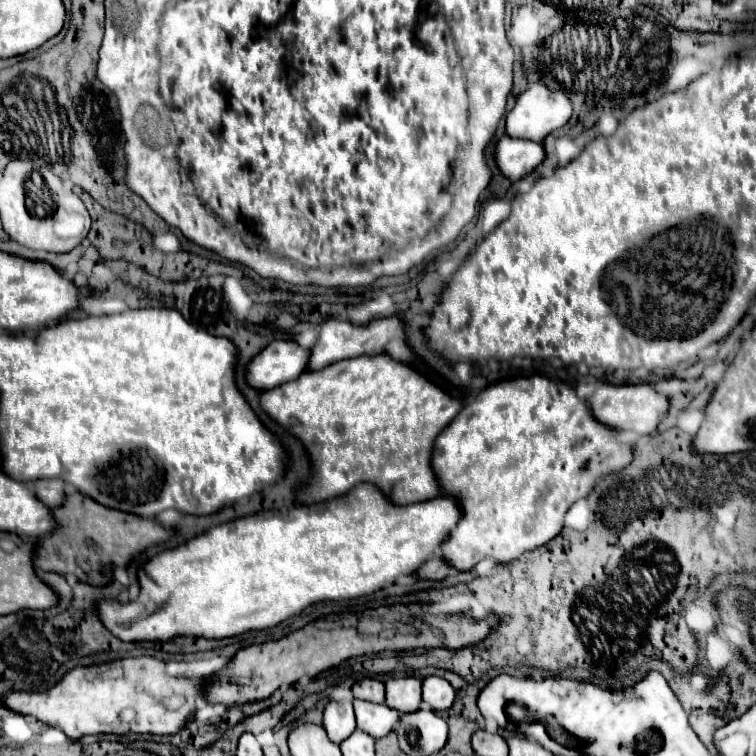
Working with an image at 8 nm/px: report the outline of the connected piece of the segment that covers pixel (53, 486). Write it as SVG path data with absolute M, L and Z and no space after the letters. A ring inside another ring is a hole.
M36 480L32 484L32 492L36 494L36 498L40 498L40 502L44 502L50 508L56 508L64 502L64 482L62 480Z

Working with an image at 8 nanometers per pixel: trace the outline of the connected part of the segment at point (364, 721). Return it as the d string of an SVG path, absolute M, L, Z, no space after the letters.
M354 700L354 714L358 730L370 734L372 738L386 736L400 718L398 710L392 710L386 704L374 704L366 700Z

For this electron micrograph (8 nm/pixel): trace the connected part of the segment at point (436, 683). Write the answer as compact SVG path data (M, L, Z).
M428 676L422 682L422 700L432 708L432 710L448 710L456 698L454 688L450 682L438 676Z

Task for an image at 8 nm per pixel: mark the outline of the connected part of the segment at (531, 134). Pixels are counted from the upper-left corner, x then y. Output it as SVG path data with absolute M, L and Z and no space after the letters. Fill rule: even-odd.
M540 82L528 84L528 90L524 90L518 96L516 106L506 116L506 134L512 138L526 138L526 140L540 142L554 130L566 126L570 116L572 116L572 102L562 90L550 90Z

